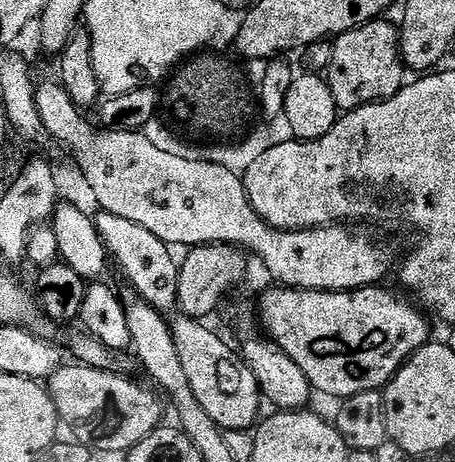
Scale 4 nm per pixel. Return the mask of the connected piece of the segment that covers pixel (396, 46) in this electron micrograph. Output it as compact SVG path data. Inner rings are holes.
M386 19L369 21L333 38L334 50L330 53L330 90L339 110L349 111L374 101L387 101L402 90L404 62L400 52L400 29L389 25Z

